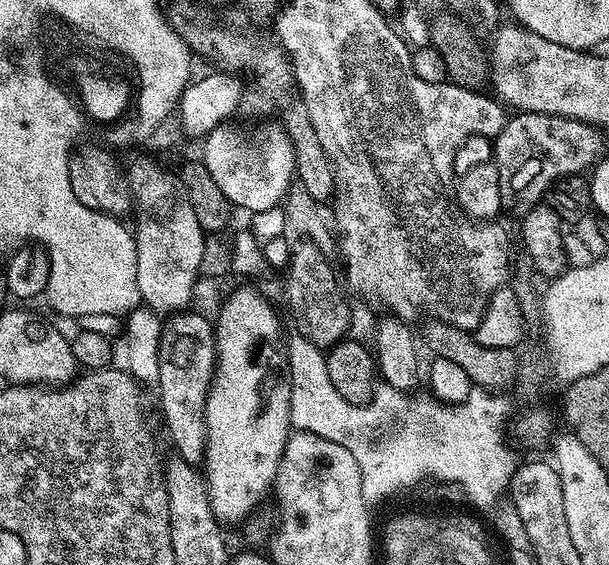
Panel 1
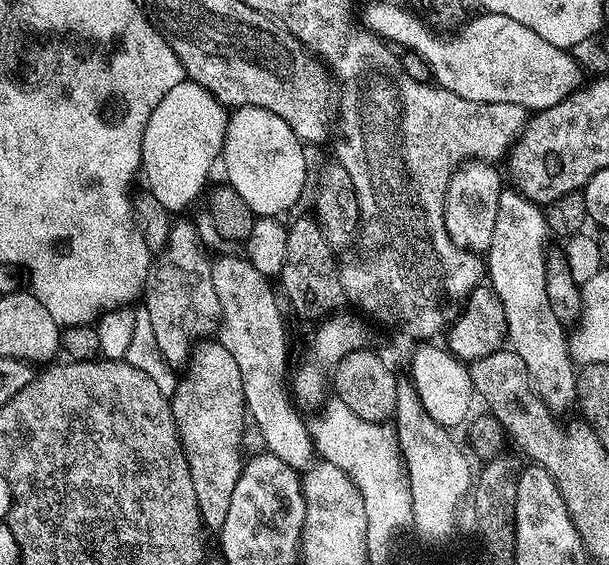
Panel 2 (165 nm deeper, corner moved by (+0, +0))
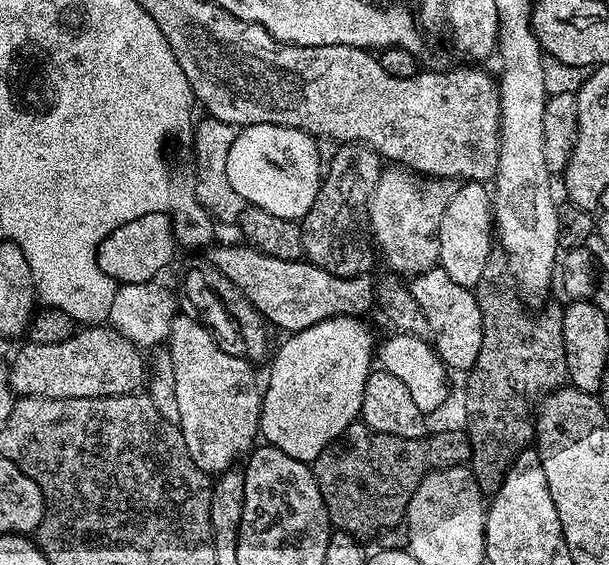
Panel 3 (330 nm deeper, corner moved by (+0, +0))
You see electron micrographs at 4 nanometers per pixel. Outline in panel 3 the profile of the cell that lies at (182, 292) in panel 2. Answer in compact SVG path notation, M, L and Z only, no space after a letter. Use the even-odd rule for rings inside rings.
M176 314L169 328L166 341L166 355L171 364L172 384L178 400L179 429L186 442L194 466L209 474L227 472L233 467L236 459L243 457L253 447L252 439L258 436L260 427L260 408L262 388L256 385L256 376L252 373L253 365L249 361L226 354L218 342L209 334L208 329L196 319L195 315Z

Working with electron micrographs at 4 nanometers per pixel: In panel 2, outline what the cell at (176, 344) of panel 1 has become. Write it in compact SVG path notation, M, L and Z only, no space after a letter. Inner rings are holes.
M206 342L199 345L194 352L188 370L188 379L181 379L171 394L172 413L176 419L176 428L180 431L180 441L188 458L190 476L194 478L194 494L198 497L201 525L209 533L219 534L222 522L230 511L230 497L234 495L234 486L244 469L246 451L244 452L244 422L246 411L243 398L241 371L234 362L233 355L219 342Z

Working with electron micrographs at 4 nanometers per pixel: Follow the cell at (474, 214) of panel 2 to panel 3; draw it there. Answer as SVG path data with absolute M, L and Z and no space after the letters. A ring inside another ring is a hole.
M465 181L453 191L439 220L438 264L459 285L474 288L491 261L493 222L491 193L481 181Z

